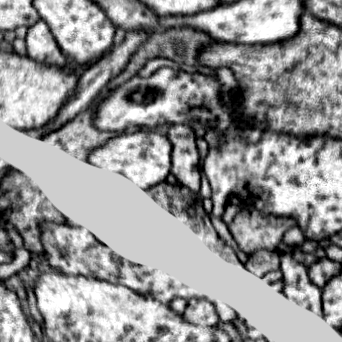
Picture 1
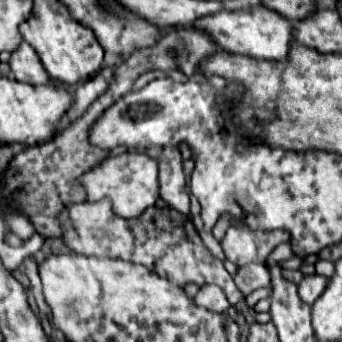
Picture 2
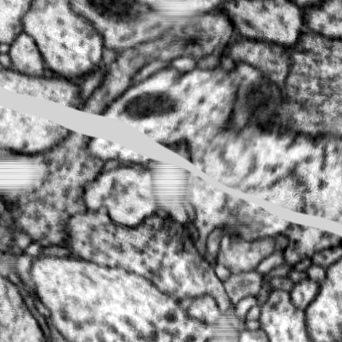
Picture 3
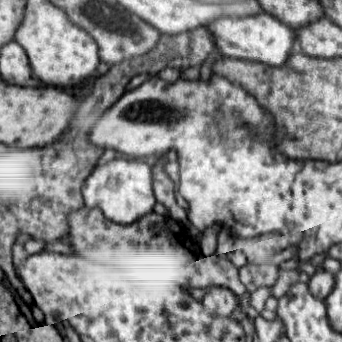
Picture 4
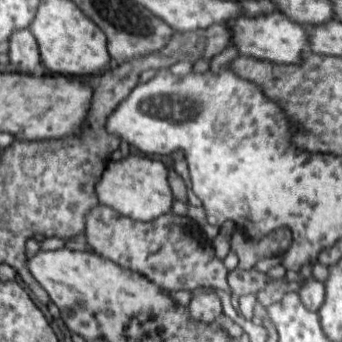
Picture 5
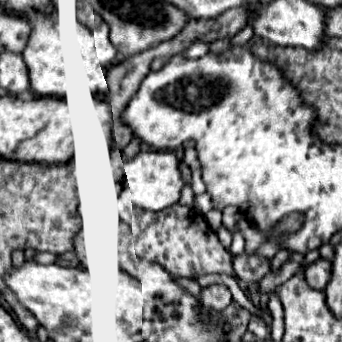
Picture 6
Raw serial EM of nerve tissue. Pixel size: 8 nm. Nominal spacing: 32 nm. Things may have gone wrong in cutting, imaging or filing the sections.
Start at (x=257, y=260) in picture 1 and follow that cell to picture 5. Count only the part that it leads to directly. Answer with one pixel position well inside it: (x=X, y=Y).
(x=242, y=282)

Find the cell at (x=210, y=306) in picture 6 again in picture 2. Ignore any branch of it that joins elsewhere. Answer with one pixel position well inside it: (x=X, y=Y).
(x=210, y=297)

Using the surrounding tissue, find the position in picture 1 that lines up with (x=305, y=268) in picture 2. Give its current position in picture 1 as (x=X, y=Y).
(x=315, y=253)

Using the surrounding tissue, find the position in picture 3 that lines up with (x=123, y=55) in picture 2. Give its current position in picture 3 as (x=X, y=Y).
(x=120, y=48)

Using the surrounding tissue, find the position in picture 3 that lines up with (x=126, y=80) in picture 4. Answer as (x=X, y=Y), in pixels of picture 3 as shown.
(x=134, y=71)

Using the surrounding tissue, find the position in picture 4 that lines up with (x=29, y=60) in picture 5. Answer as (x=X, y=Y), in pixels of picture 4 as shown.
(x=18, y=71)

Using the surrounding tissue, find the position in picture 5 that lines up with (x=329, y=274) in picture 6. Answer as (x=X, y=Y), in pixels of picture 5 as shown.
(x=323, y=297)

